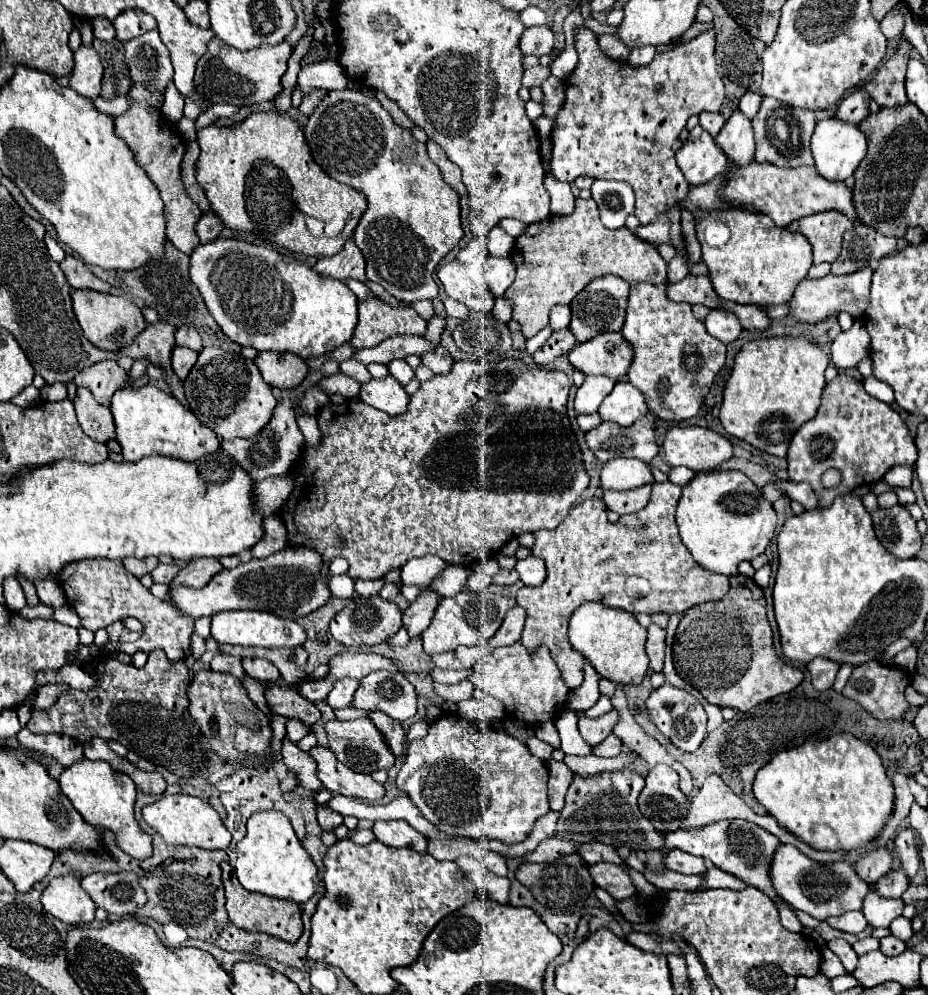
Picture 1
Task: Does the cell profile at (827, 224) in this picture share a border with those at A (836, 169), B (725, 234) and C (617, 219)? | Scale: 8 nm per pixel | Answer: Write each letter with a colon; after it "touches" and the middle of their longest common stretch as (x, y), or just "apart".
A: apart
B: touches (806, 239)
C: apart

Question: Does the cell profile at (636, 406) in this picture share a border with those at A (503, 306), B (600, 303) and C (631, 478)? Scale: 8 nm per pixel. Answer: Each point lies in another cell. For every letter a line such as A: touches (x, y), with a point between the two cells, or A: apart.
A: apart
B: apart
C: apart

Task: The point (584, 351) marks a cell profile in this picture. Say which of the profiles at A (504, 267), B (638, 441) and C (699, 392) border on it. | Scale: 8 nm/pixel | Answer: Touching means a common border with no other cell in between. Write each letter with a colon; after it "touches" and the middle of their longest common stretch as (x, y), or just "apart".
A: apart
B: apart
C: touches (632, 351)

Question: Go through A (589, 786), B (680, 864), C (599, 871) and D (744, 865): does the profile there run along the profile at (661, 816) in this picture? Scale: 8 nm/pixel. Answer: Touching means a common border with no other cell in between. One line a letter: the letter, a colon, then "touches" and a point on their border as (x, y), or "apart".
A: touches (642, 814)
B: apart
C: apart
D: touches (672, 831)

